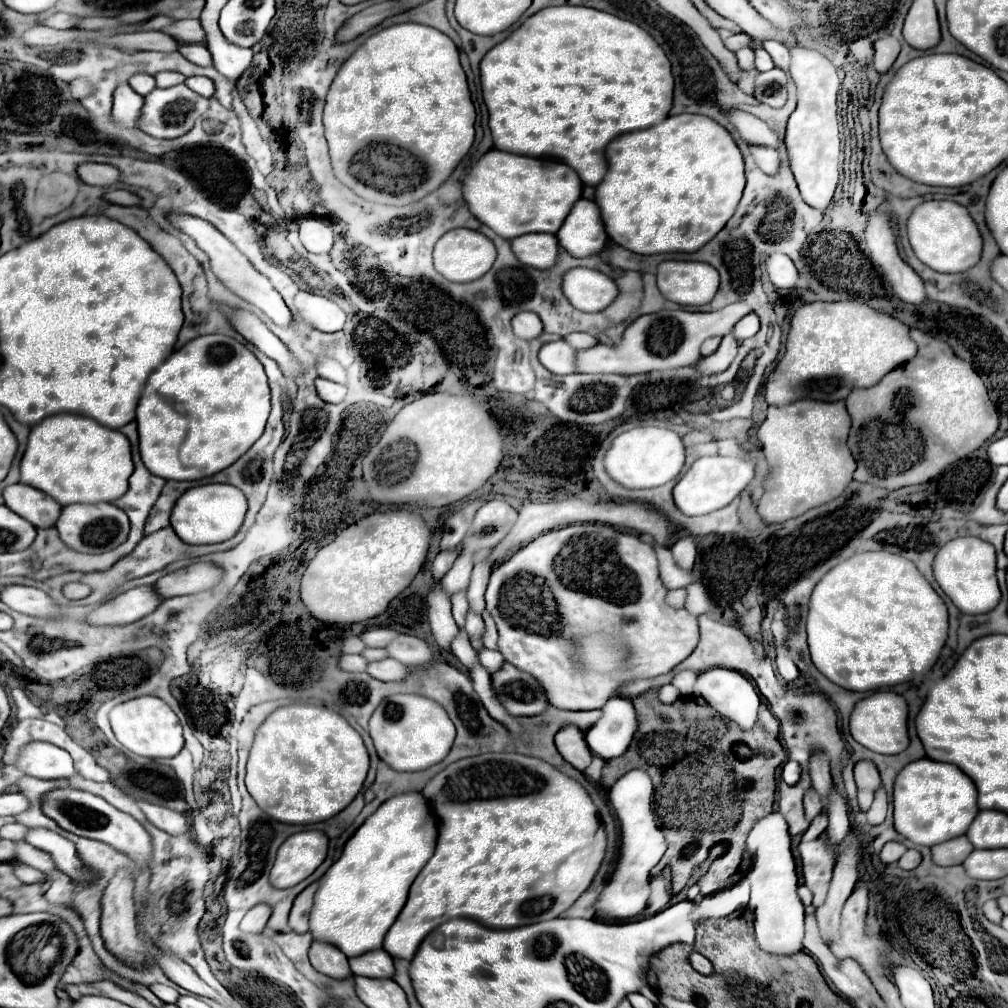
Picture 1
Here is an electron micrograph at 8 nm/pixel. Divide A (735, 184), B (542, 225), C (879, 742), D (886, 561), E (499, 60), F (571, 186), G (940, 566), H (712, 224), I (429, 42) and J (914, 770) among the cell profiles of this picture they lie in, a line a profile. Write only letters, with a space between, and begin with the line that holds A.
A H
B F
C
D
E
G
I
J

